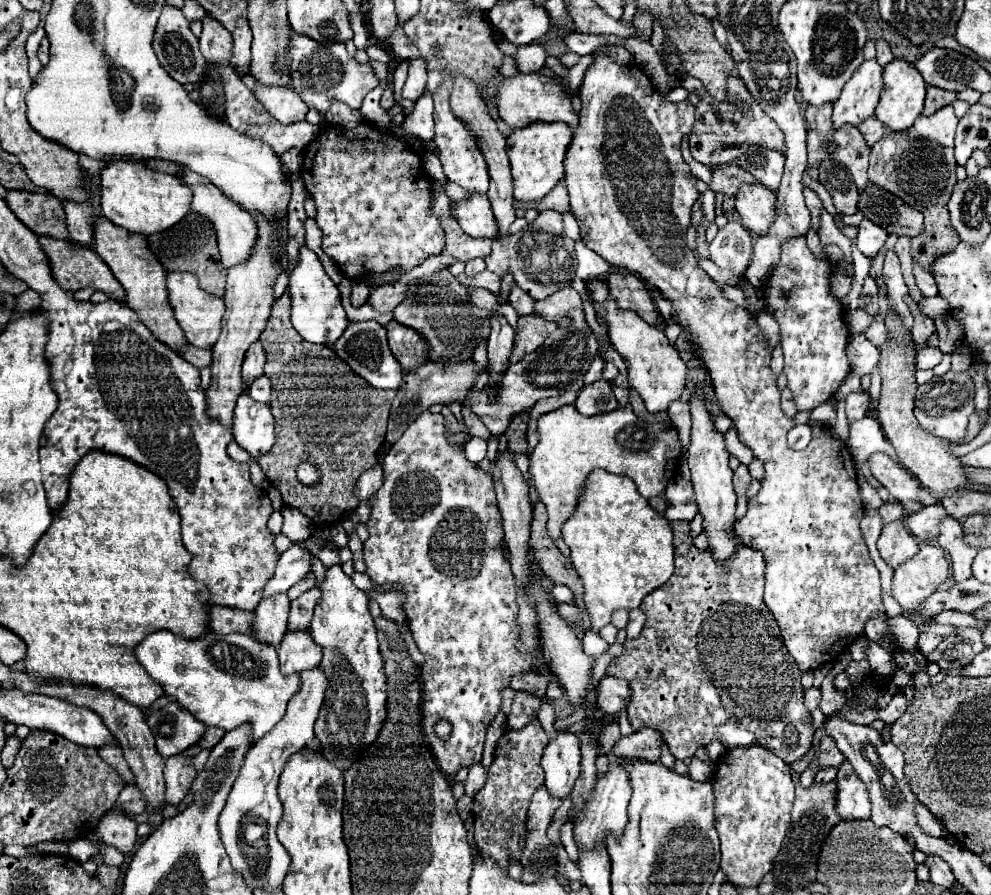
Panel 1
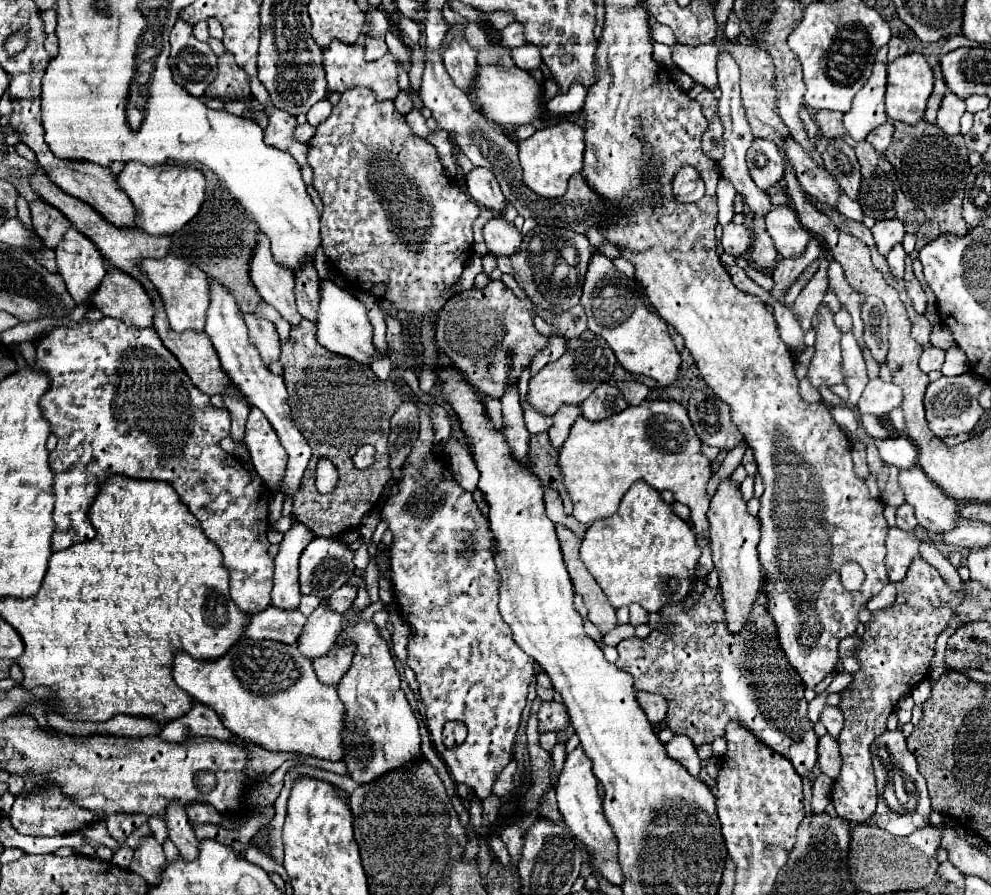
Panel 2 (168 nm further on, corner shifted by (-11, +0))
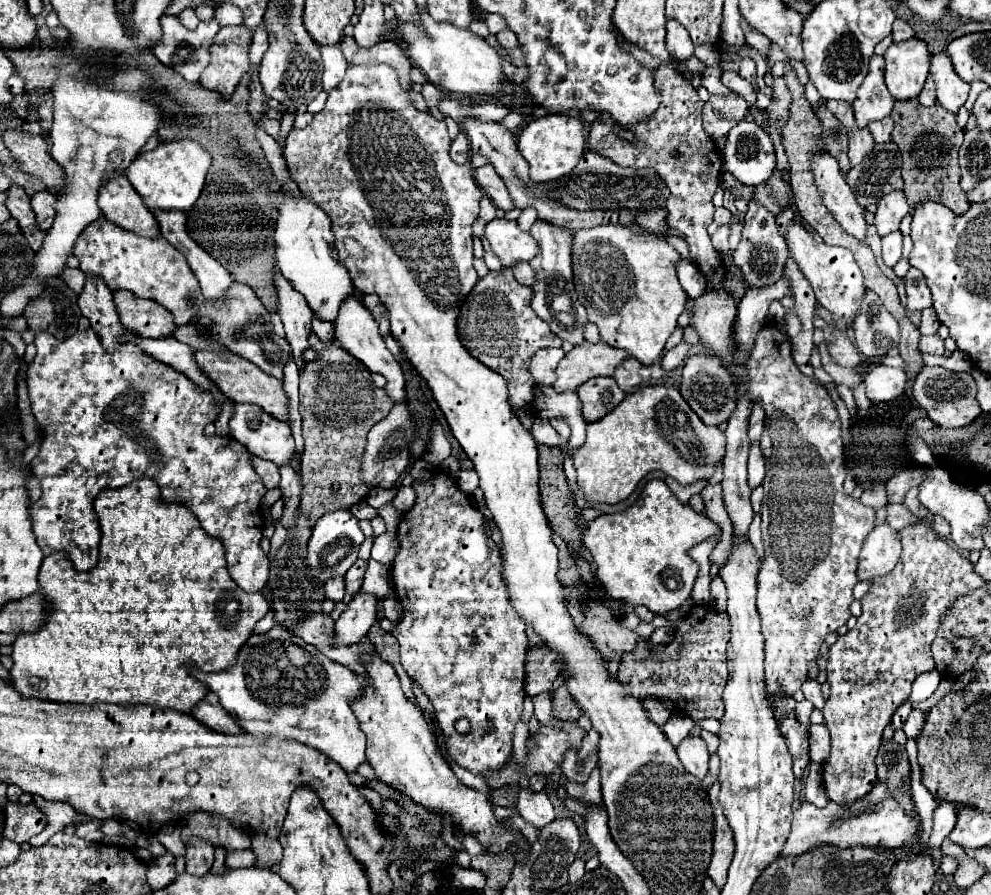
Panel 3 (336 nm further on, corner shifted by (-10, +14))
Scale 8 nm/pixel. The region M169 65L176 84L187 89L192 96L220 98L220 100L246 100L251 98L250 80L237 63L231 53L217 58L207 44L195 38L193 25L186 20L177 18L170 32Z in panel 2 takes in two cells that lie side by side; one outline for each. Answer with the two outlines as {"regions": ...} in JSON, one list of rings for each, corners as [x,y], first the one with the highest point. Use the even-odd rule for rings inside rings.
{"regions":[[[[177,18],[170,32],[170,55],[169,65],[176,84],[187,89],[192,96],[204,97],[205,90],[212,84],[218,74],[218,58],[207,44],[207,41],[200,41],[195,38],[193,25],[186,23],[186,20]]],[[[231,53],[218,58],[218,74],[205,90],[205,96],[220,100],[246,100],[251,98],[250,80]]]]}

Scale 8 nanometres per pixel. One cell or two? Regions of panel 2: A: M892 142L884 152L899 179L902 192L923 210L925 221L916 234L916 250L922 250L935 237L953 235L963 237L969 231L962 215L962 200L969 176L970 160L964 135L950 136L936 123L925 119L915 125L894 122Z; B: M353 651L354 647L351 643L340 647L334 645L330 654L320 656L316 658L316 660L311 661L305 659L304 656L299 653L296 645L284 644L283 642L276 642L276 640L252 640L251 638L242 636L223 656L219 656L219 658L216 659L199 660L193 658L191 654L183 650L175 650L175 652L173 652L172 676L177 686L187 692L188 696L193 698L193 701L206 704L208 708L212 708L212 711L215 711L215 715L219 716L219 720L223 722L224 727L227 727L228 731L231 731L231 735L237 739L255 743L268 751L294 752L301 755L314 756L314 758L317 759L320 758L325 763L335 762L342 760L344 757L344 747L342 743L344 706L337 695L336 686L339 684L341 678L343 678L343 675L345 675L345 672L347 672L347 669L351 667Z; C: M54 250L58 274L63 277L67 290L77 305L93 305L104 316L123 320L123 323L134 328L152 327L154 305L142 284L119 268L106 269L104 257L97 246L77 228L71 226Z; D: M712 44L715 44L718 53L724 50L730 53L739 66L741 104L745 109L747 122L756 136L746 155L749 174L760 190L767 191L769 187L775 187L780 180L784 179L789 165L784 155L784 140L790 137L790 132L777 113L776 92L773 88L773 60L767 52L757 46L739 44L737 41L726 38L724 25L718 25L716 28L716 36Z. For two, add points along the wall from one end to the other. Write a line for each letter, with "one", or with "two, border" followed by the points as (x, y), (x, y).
A: one
B: two, border (312, 661), (312, 670), (316, 677), (322, 683), (335, 687)
C: two, border (106, 269), (98, 285), (90, 293), (91, 304)
D: two, border (756, 137), (760, 136), (772, 141), (783, 151)

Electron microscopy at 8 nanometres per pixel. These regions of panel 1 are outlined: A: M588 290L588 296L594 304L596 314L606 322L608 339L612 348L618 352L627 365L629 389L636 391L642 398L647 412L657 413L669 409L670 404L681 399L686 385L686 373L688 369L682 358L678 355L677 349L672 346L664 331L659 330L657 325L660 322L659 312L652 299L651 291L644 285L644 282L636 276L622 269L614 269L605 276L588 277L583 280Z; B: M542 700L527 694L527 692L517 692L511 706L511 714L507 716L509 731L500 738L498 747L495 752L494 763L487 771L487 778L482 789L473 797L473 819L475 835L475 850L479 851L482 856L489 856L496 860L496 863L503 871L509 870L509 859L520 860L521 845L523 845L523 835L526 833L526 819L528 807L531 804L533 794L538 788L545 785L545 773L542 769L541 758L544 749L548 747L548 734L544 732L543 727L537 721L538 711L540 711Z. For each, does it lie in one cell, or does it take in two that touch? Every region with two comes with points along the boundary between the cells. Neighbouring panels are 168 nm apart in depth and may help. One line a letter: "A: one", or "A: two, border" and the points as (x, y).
A: two, border (607, 275), (609, 293), (617, 305), (631, 309), (649, 324), (656, 326)
B: two, border (536, 721), (533, 720), (521, 728), (509, 729)

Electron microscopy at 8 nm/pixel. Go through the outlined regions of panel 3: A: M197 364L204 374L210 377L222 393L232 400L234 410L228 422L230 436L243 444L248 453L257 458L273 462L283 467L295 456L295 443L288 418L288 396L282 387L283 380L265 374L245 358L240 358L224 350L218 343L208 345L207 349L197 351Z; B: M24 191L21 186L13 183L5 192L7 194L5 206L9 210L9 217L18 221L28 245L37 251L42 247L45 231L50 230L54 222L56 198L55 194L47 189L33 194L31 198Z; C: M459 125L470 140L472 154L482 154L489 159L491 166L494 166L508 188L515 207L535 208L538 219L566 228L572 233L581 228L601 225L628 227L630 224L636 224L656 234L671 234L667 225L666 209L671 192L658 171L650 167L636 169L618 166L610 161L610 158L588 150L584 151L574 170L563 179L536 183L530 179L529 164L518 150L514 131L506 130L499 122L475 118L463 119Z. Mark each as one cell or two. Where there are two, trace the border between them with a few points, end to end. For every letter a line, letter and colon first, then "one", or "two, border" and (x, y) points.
A: two, border (235, 403), (237, 401), (255, 403), (287, 424)
B: two, border (31, 198), (30, 204), (35, 213), (36, 224), (44, 231)
C: one

